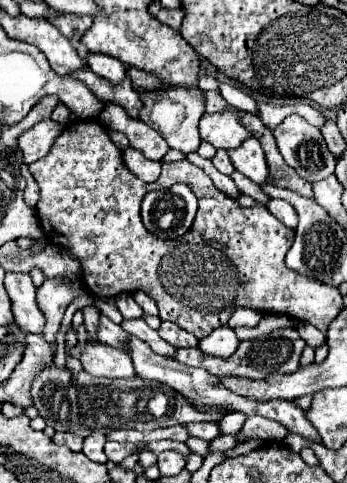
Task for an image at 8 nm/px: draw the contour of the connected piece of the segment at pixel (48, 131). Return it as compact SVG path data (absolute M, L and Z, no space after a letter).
M51 118L37 122L35 126L29 128L29 132L23 132L17 140L25 164L31 164L43 156L47 156L47 150L51 148L53 140L61 134L63 126Z

